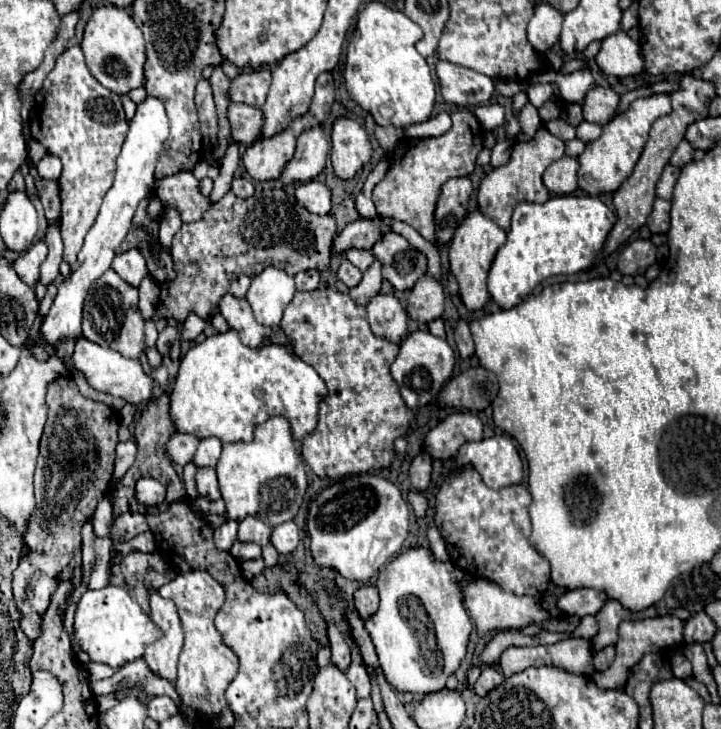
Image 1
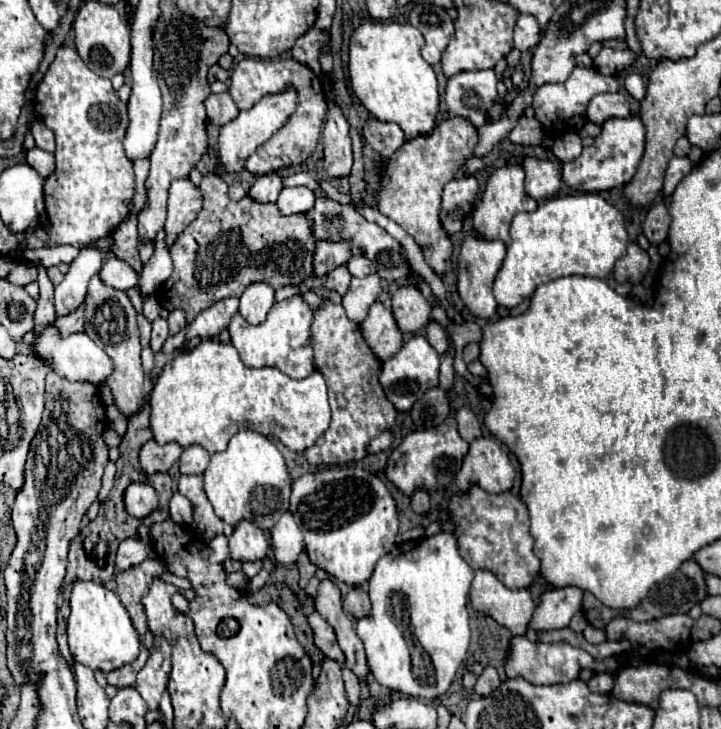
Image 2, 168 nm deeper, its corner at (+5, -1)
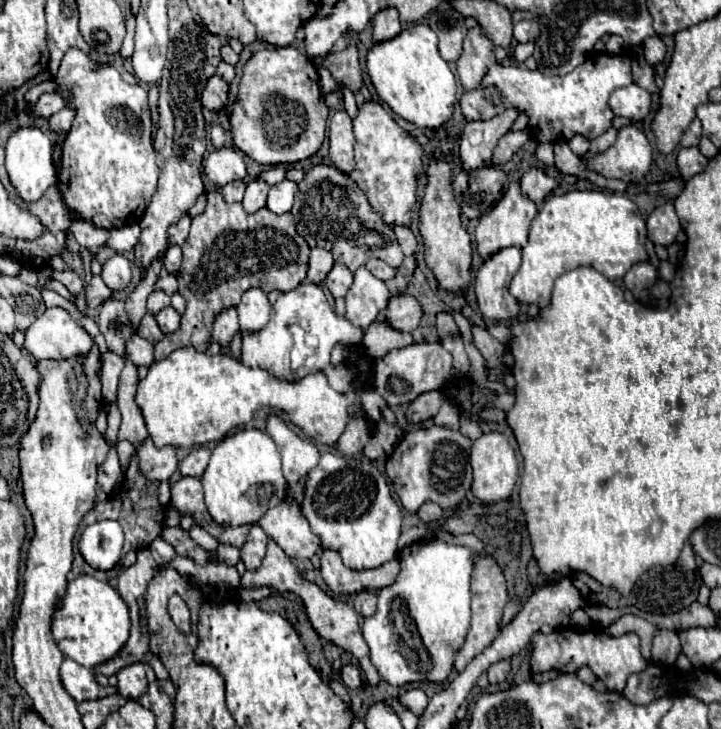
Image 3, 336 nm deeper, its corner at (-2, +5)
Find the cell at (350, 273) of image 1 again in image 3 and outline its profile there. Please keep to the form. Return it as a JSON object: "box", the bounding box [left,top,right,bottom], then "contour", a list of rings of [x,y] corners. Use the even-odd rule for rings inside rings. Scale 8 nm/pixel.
{"box":[325,264,353,298],"contour":[[[335,264],[333,270],[325,278],[325,286],[329,288],[329,292],[335,298],[345,296],[347,290],[351,288],[351,284],[353,284],[353,272],[345,264]]]}

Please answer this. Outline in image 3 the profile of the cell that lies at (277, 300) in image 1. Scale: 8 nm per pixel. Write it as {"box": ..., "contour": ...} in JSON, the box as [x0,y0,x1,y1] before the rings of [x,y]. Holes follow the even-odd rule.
{"box":[237,288,271,332],"contour":[[[261,288],[247,290],[243,294],[237,310],[239,310],[241,332],[261,330],[269,322],[269,310],[271,310],[271,304],[267,300],[267,292],[263,292]]]}

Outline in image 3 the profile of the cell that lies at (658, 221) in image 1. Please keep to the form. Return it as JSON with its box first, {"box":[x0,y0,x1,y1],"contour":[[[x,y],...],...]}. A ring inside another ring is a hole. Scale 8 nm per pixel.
{"box":[647,202,681,246],"contour":[[[671,202],[657,206],[651,212],[651,216],[647,218],[647,232],[649,232],[649,238],[653,244],[663,244],[663,246],[673,244],[679,230],[681,230],[679,218],[677,218],[677,212]]]}

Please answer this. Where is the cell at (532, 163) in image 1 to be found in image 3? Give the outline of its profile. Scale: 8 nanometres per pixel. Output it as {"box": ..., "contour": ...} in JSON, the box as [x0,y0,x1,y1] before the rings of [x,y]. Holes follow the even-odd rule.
{"box":[477,182,537,258],"contour":[[[511,182],[503,194],[503,198],[487,212],[479,218],[479,226],[477,226],[477,250],[481,254],[481,258],[491,256],[493,252],[505,248],[505,246],[517,246],[523,248],[527,244],[527,232],[529,232],[529,224],[533,220],[533,216],[537,216],[537,206],[533,200],[529,200],[523,192],[519,182]]]}

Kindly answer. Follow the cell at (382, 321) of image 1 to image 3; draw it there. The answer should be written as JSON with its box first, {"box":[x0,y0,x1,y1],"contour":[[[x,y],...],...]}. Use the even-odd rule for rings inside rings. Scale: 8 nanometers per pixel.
{"box":[363,318,413,358],"contour":[[[385,318],[375,320],[375,322],[365,330],[365,336],[363,336],[365,352],[367,352],[371,358],[383,358],[383,356],[389,354],[391,350],[405,348],[405,346],[409,346],[409,344],[413,344],[411,334],[401,332],[401,330],[395,330]]]}

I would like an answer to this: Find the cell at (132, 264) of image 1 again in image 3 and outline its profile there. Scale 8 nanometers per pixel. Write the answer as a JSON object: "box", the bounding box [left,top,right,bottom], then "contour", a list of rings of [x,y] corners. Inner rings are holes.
{"box":[101,254,131,290],"contour":[[[115,254],[113,258],[109,258],[103,264],[103,272],[101,272],[105,284],[113,290],[123,290],[129,286],[131,282],[131,262],[123,256],[123,254]]]}

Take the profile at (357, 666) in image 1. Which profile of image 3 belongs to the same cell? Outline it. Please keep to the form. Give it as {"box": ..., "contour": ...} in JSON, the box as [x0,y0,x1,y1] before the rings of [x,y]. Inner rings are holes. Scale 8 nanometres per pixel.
{"box":[341,664,361,688],"contour":[[[347,664],[347,666],[343,666],[343,670],[341,670],[341,680],[343,680],[343,684],[347,686],[347,688],[359,688],[361,686],[361,672],[359,672],[359,668],[357,666],[353,666],[353,664]]]}

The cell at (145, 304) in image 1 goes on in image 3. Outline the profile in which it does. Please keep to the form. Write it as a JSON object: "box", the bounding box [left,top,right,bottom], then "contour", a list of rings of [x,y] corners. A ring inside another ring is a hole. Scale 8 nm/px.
{"box":[165,246,181,274],"contour":[[[171,246],[165,254],[165,270],[169,274],[177,274],[181,266],[181,248],[179,246]]]}

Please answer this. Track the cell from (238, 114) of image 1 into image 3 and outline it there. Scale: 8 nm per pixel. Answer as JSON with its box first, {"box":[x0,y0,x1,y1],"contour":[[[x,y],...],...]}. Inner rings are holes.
{"box":[201,76,229,112],"contour":[[[211,76],[201,94],[201,102],[207,110],[221,112],[229,104],[229,84],[219,76]]]}

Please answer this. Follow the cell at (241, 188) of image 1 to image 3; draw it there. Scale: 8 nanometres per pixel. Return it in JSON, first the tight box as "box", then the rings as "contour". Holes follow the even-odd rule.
{"box":[221,180,247,202],"contour":[[[235,180],[235,182],[225,184],[221,188],[221,192],[223,192],[223,198],[227,202],[241,202],[243,200],[243,194],[245,194],[245,188],[247,188],[247,184],[243,180]]]}

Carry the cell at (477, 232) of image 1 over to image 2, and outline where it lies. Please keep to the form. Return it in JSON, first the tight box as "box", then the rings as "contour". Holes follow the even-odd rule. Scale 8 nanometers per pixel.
{"box":[458,234,506,320],"contour":[[[474,234],[468,236],[460,248],[460,264],[458,264],[458,294],[464,302],[464,306],[470,310],[472,316],[490,320],[496,316],[496,300],[492,296],[492,284],[494,278],[502,266],[502,260],[506,256],[506,246],[500,240],[482,240]]]}

